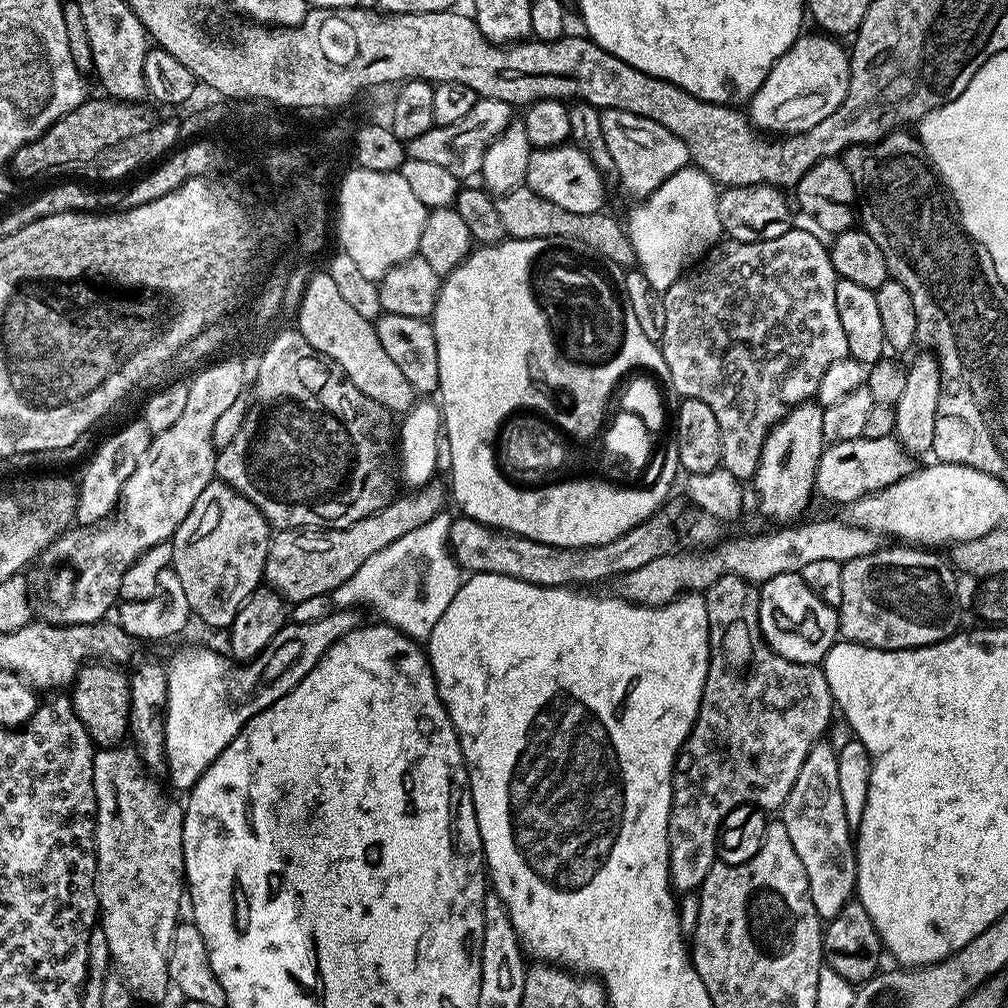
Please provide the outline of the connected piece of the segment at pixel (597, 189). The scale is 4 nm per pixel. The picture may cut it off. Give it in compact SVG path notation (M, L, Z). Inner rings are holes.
M569 142L556 148L537 148L529 156L525 181L542 198L550 198L554 206L570 210L574 214L594 214L605 207L606 181L584 148Z

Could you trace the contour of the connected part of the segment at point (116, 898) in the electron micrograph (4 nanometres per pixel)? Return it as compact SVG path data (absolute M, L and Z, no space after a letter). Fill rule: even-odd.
M104 746L94 758L96 795L96 898L98 924L106 934L112 964L120 967L118 976L131 990L133 999L146 1004L160 1003L171 991L168 979L170 946L180 916L180 899L186 896L184 879L184 810L172 800L164 800L135 747Z

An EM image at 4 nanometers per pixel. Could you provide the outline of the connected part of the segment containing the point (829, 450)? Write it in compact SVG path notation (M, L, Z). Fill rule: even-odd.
M892 436L873 440L840 441L825 447L816 471L815 491L824 500L833 500L837 506L853 504L858 498L882 490L914 471L914 460Z

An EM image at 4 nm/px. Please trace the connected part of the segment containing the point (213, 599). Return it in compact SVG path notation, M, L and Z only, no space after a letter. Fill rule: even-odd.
M223 482L208 484L198 494L186 524L192 527L192 556L184 556L185 533L175 532L170 541L172 567L182 582L182 590L186 590L193 617L212 628L227 630L249 596L261 587L273 529L254 502Z

